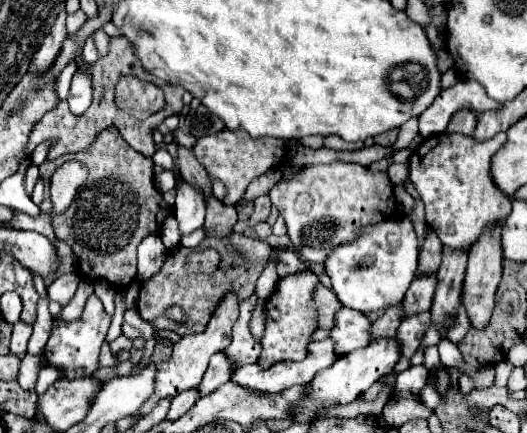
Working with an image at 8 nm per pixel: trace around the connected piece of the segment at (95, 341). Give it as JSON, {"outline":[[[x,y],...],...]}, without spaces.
{"outline":[[[91,295],[87,299],[85,311],[79,321],[67,323],[59,317],[55,319],[55,327],[53,327],[47,347],[45,347],[47,365],[57,367],[65,379],[77,379],[77,377],[85,377],[85,375],[95,373],[101,367],[99,365],[99,349],[101,349],[101,343],[105,341],[109,325],[111,325],[111,315],[105,313],[101,299],[97,295]]]}

